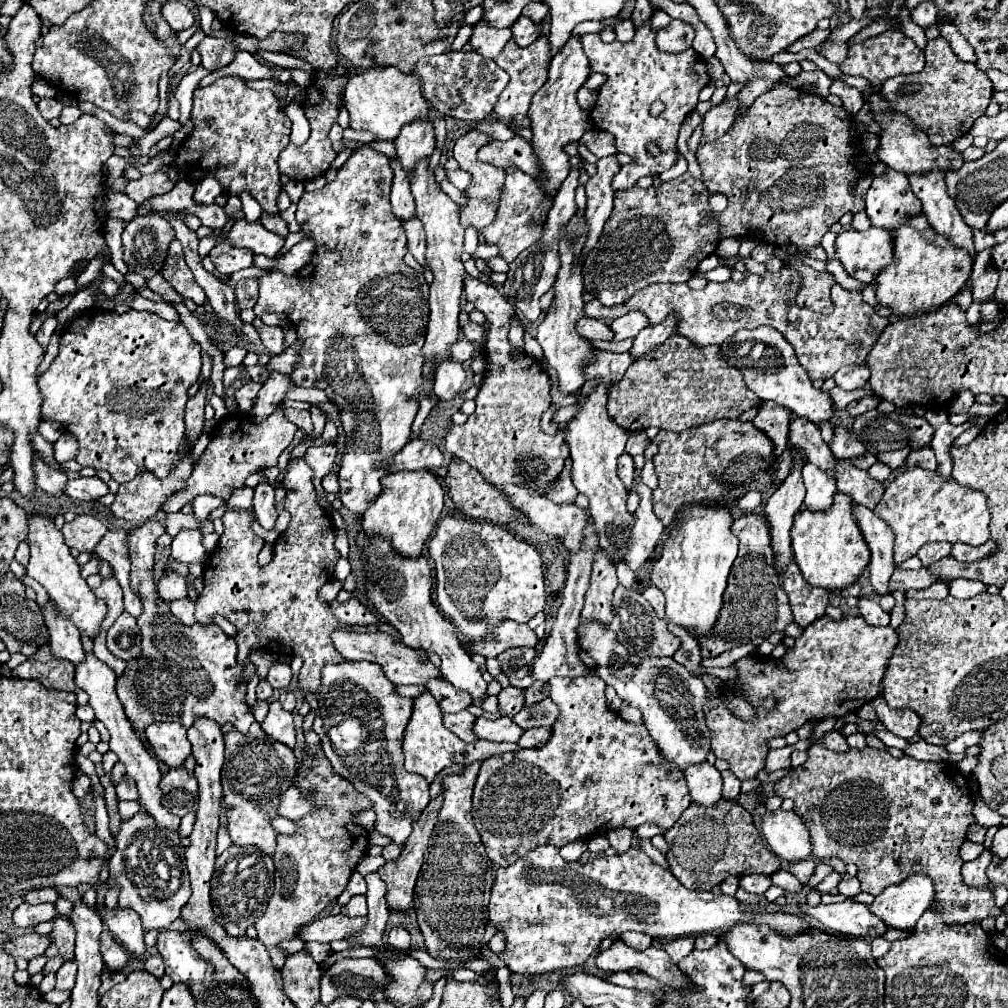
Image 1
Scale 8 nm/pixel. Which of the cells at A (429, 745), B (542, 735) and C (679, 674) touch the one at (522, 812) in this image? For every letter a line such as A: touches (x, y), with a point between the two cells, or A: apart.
A: touches (502, 753)
B: touches (543, 743)
C: touches (653, 742)

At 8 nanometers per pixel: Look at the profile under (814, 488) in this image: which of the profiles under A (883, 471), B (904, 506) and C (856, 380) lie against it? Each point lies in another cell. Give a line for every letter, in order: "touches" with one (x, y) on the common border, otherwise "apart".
A: apart
B: apart
C: apart

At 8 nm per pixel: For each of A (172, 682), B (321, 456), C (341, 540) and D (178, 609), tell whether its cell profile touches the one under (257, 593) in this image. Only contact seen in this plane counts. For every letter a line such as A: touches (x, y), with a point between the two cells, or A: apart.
A: touches (239, 662)
B: touches (311, 478)
C: touches (334, 544)
D: touches (194, 612)

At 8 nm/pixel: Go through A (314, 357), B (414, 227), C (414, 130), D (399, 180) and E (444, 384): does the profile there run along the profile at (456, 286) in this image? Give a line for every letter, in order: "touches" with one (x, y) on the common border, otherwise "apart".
A: touches (427, 324)
B: touches (425, 239)
C: touches (416, 162)
D: touches (412, 195)
E: touches (442, 362)

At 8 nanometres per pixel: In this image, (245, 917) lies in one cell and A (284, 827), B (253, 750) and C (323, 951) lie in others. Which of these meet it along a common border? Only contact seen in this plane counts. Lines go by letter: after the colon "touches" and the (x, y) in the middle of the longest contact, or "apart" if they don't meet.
A: apart
B: touches (253, 846)
C: apart

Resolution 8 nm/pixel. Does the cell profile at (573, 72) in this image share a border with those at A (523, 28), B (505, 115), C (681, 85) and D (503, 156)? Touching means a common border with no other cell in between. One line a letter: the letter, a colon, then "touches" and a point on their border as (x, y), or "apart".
A: apart
B: touches (536, 92)
C: touches (585, 55)
D: touches (536, 161)

